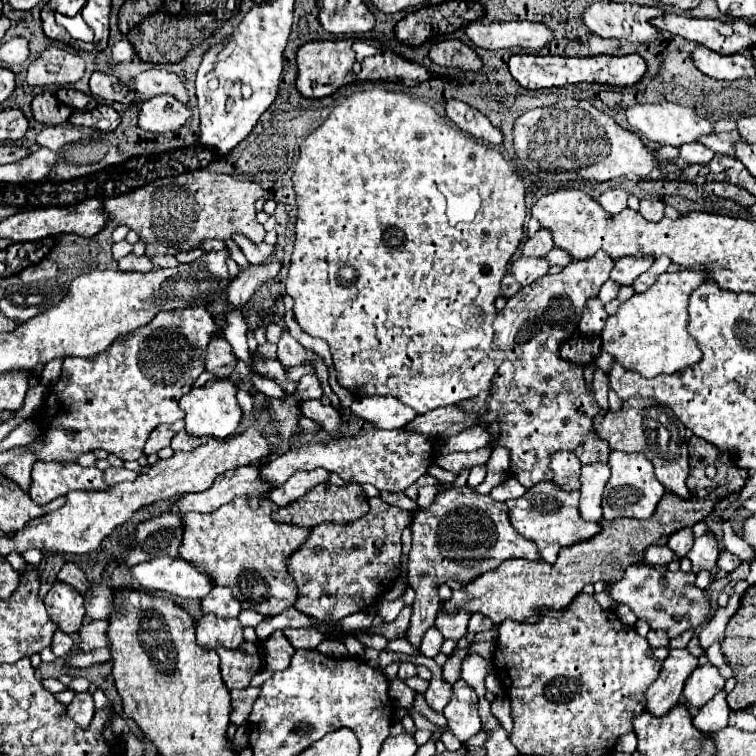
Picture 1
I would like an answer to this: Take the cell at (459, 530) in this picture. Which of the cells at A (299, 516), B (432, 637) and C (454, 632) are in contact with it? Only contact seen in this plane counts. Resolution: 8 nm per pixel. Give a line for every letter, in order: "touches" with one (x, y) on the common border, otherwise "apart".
A: apart
B: touches (423, 636)
C: touches (435, 617)

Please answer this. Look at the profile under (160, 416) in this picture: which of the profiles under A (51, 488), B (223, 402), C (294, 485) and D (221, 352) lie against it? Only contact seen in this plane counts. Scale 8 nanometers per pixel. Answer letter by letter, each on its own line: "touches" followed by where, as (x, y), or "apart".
A: touches (56, 461)
B: touches (180, 406)
C: apart
D: touches (205, 352)

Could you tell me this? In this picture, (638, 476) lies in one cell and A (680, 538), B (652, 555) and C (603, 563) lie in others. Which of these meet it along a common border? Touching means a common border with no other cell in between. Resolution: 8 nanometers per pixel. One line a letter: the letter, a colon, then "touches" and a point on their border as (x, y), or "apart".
A: apart
B: apart
C: touches (636, 518)

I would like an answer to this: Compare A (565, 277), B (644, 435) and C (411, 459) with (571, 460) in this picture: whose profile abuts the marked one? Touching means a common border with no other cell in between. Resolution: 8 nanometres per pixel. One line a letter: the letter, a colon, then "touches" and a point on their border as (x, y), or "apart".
A: touches (557, 452)
B: apart
C: apart

